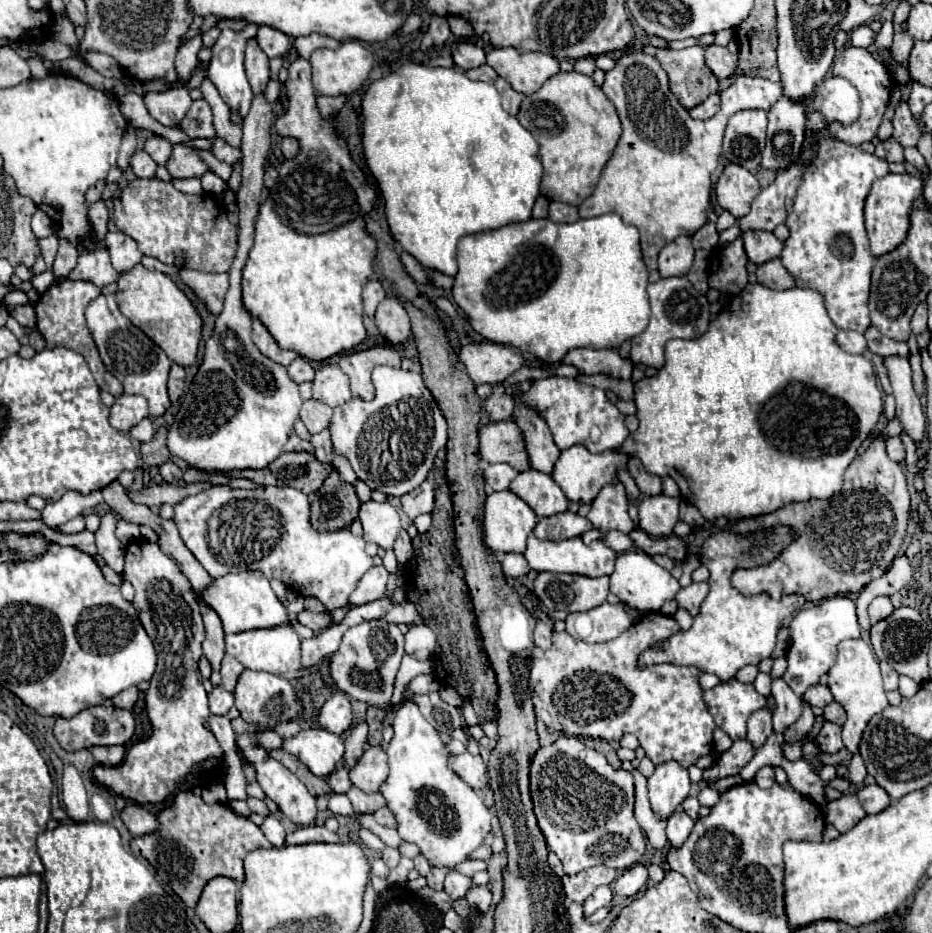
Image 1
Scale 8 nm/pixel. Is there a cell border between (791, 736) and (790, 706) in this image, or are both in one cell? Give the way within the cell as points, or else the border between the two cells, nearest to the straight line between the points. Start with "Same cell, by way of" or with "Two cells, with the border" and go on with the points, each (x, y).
Two cells, with the border (783, 733), (792, 724), (794, 724), (794, 722), (796, 722), (796, 720), (798, 720), (798, 718), (800, 717), (800, 714), (802, 714), (803, 701)

